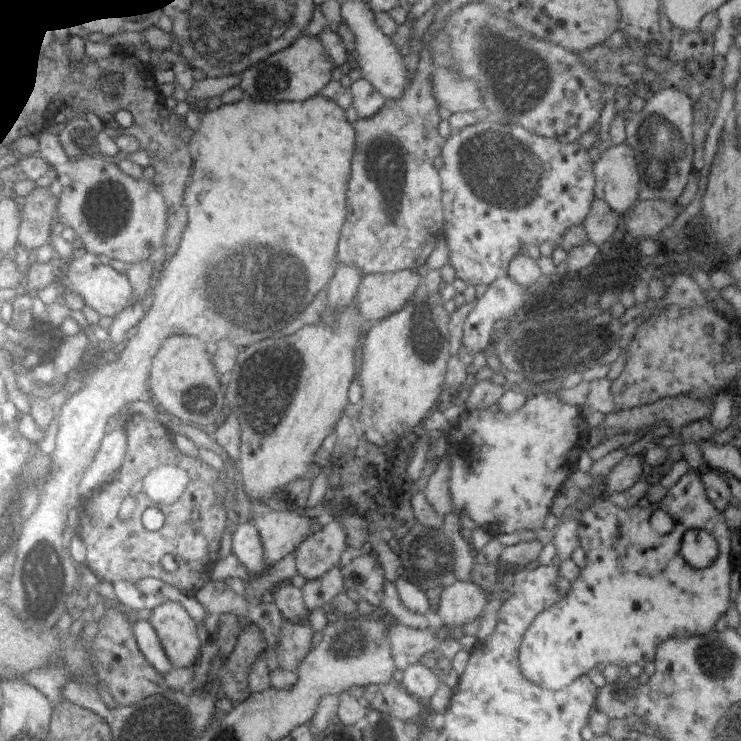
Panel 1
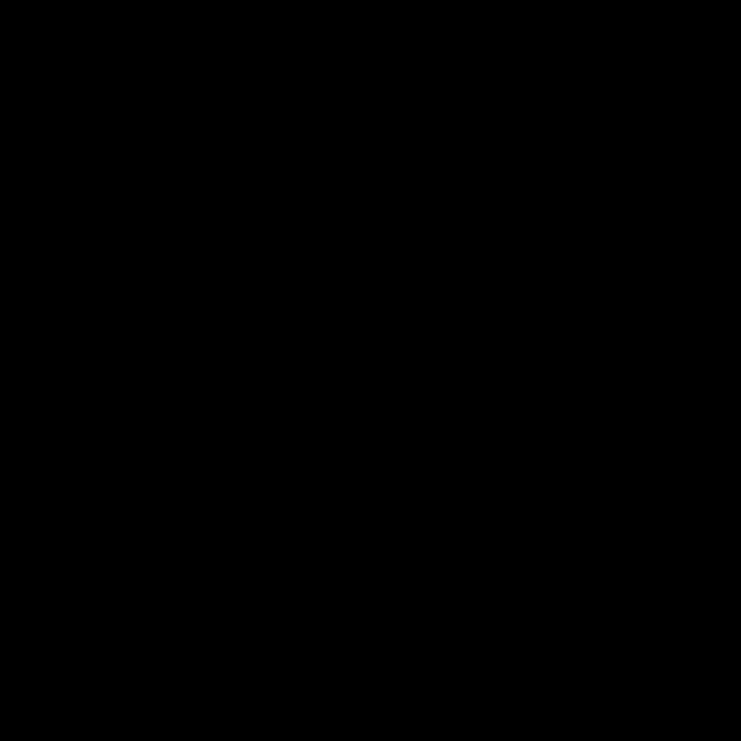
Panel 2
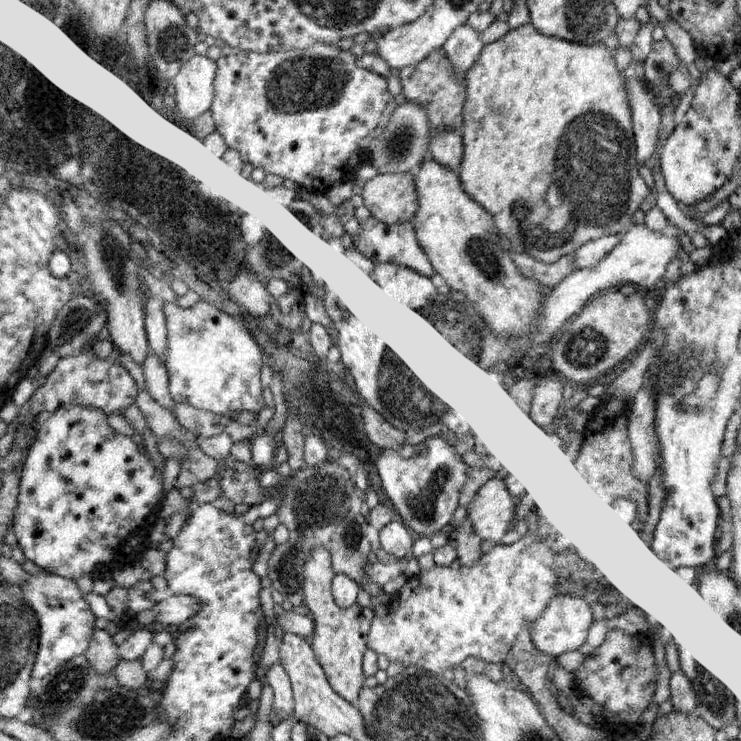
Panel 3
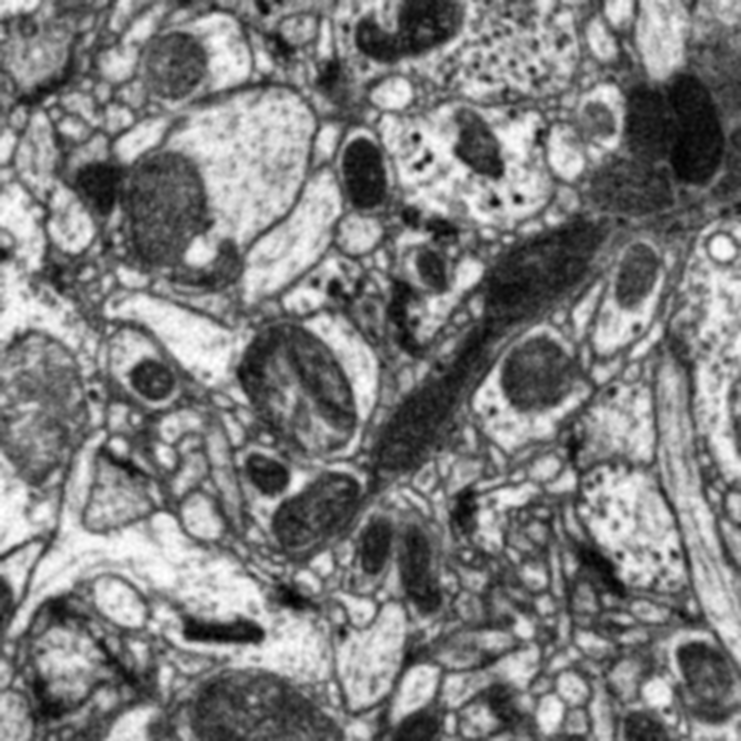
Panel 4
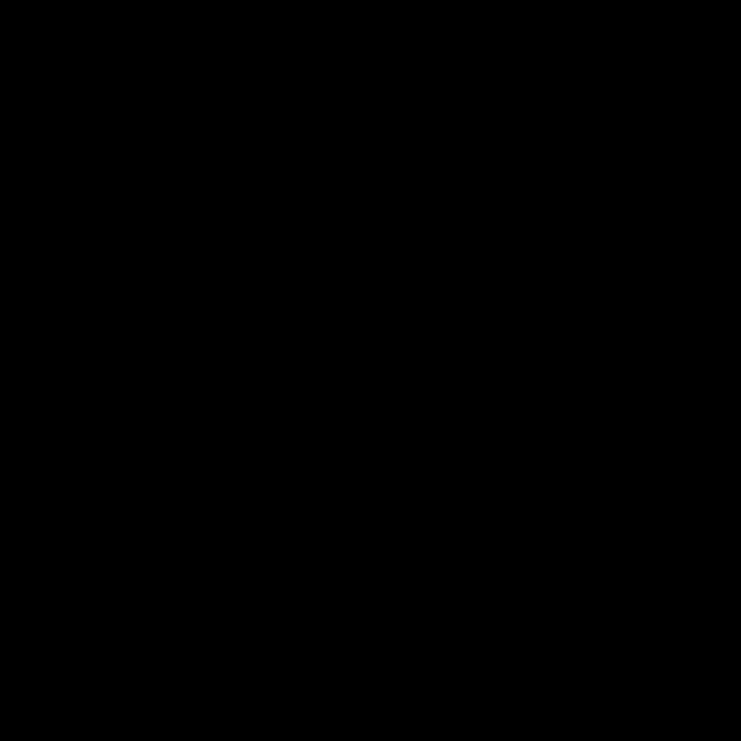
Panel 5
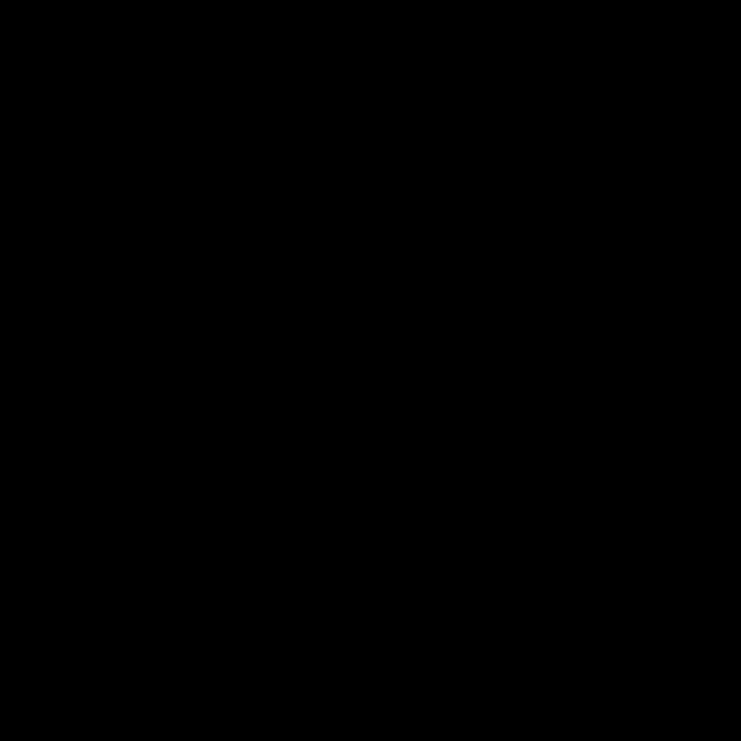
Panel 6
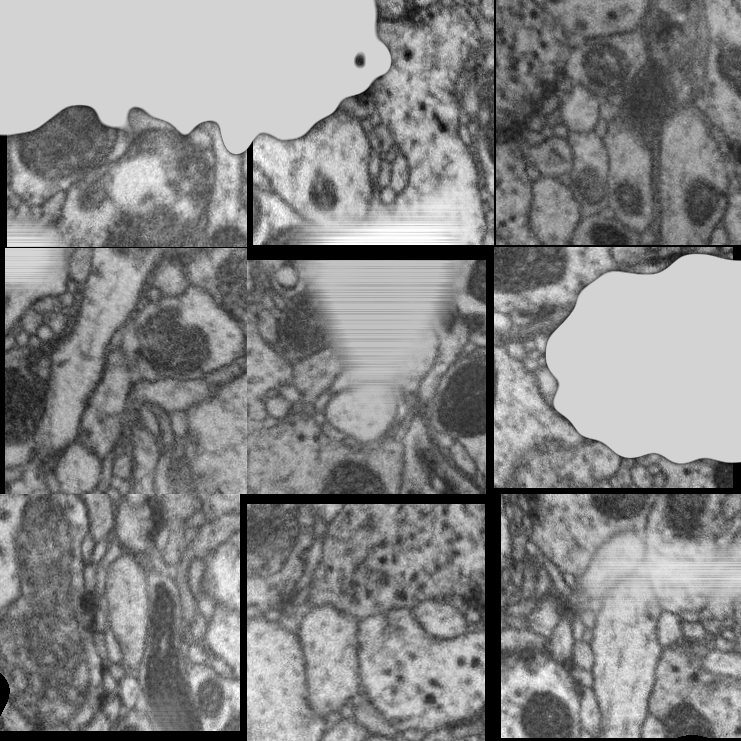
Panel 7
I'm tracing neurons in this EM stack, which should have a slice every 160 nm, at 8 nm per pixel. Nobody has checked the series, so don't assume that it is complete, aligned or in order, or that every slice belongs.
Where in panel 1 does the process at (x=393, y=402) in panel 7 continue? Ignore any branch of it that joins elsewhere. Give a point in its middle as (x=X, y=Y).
(x=177, y=631)

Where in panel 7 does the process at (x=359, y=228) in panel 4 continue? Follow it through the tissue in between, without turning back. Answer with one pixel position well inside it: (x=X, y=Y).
(x=386, y=0)

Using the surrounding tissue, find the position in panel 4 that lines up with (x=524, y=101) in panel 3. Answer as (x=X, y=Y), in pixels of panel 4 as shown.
(x=249, y=135)

